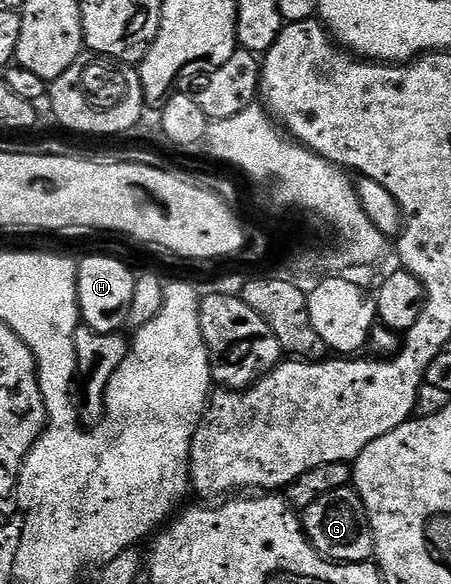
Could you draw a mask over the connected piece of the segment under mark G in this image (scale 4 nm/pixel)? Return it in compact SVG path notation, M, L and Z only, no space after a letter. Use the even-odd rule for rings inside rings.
M355 487L339 488L330 494L322 494L318 502L303 509L302 523L308 541L326 560L335 560L341 564L362 564L371 561L376 555L370 518Z

